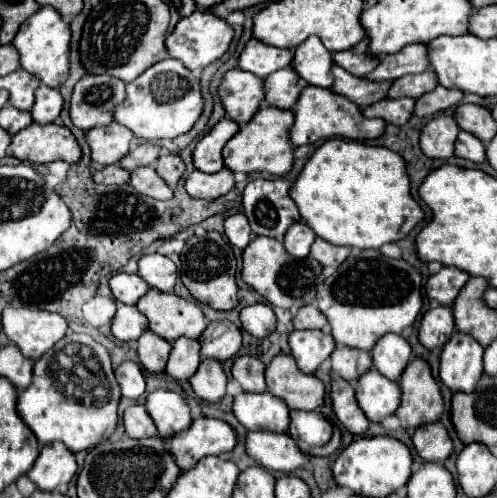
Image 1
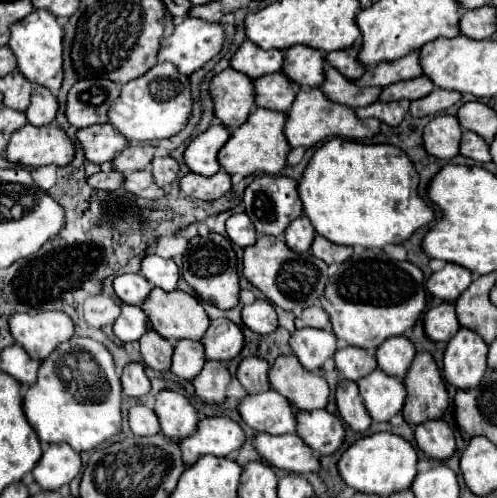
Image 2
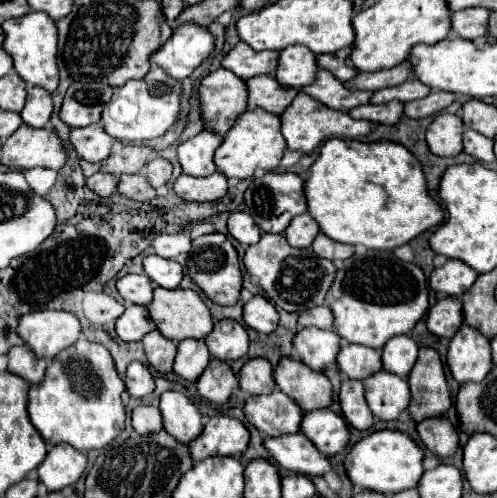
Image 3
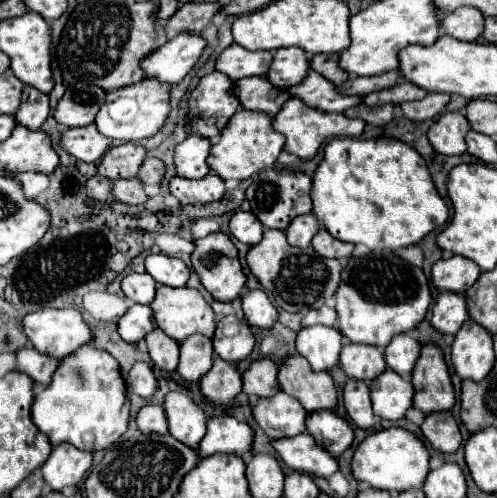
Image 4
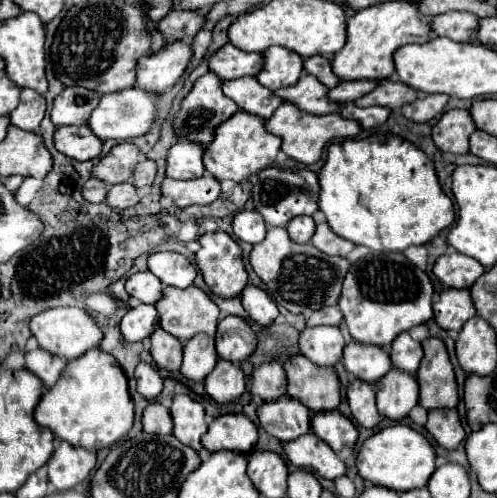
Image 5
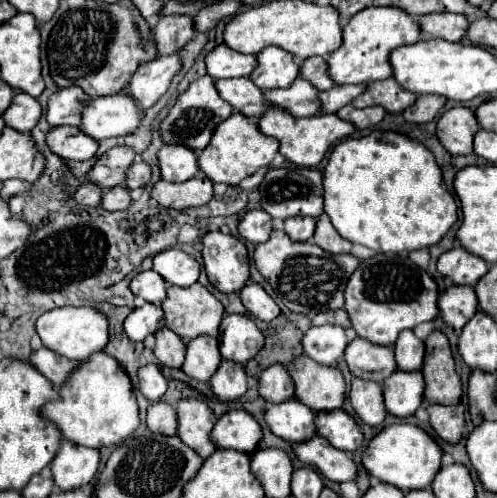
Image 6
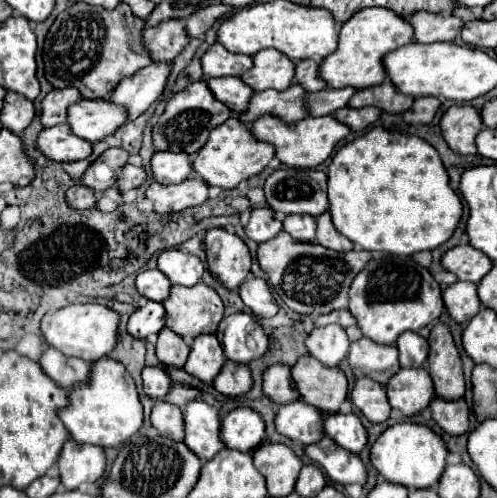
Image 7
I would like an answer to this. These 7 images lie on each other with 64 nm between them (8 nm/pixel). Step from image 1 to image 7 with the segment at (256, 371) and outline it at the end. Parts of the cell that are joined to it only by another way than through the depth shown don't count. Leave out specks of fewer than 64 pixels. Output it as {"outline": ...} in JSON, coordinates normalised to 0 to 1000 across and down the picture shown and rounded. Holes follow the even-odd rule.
{"outline":[[[551,731],[531,747],[531,791],[555,811],[579,811],[604,799],[584,751],[584,735]]]}

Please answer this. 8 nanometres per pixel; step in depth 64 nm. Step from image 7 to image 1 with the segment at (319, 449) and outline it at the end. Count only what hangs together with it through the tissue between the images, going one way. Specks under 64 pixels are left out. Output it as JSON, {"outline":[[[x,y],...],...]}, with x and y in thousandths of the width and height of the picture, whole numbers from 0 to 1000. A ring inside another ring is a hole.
{"outline":[[[499,867],[495,904],[523,936],[555,948],[584,952],[588,944],[612,940],[620,932],[620,916],[600,900],[584,871]]]}

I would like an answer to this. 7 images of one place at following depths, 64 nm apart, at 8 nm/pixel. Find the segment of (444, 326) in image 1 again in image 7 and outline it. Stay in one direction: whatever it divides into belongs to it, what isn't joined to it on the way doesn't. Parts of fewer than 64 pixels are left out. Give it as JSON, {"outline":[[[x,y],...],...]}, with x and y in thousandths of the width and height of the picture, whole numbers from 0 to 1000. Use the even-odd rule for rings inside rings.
{"outline":[[[913,566],[893,582],[893,610],[901,618],[901,631],[918,647],[938,647],[954,639],[966,622],[966,598],[962,598],[962,574],[950,566]]]}

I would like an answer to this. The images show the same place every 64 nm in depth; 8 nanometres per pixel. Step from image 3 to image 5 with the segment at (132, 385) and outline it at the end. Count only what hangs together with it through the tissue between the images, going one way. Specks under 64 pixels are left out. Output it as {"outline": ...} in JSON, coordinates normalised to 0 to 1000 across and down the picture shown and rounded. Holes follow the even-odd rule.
{"outline":[[[290,727],[274,735],[274,767],[278,767],[278,787],[302,807],[326,787],[326,775],[330,775],[330,763],[322,759],[318,739]]]}

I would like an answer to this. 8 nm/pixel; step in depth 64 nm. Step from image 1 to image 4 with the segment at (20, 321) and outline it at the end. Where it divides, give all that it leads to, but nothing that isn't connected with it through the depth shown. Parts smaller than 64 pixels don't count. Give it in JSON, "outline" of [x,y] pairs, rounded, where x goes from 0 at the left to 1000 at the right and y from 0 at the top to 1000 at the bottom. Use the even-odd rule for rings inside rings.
{"outline":[[[125,618],[125,622],[80,622],[64,635],[48,639],[48,667],[68,687],[68,699],[76,707],[89,707],[93,715],[113,715],[117,723],[149,711],[161,695],[181,691],[189,683],[185,663],[169,647],[165,631],[149,618]]]}

